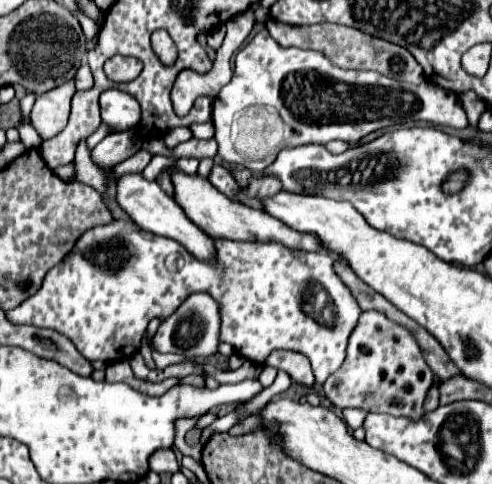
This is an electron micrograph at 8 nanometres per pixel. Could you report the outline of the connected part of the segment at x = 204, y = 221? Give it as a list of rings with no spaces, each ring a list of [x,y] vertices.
[[[173,171],[173,185],[175,185],[175,199],[187,213],[187,217],[203,229],[213,239],[231,239],[231,241],[257,241],[257,243],[281,243],[289,249],[303,251],[303,253],[319,253],[323,251],[321,239],[313,233],[301,233],[293,231],[291,227],[285,227],[285,223],[277,221],[265,211],[247,207],[239,201],[227,199],[223,193],[213,189],[213,185],[199,177],[199,175],[181,175],[179,171]]]

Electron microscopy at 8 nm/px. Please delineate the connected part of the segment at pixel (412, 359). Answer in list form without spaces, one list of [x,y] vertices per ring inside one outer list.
[[[365,311],[349,337],[343,365],[329,375],[323,389],[327,399],[339,409],[359,407],[371,413],[409,415],[417,419],[423,413],[423,401],[431,383],[433,371],[425,363],[413,335],[379,311]]]

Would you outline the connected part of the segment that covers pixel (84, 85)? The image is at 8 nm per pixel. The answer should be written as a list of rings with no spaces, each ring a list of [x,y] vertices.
[[[85,63],[85,65],[81,65],[81,69],[75,75],[75,87],[77,87],[77,91],[83,91],[83,89],[89,89],[91,85],[93,85],[93,75],[91,75],[89,65]]]

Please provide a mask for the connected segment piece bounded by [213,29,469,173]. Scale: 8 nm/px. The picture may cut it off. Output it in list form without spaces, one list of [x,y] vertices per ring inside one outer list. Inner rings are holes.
[[[267,29],[257,33],[243,49],[239,49],[235,57],[233,79],[217,93],[213,101],[213,125],[215,141],[219,143],[219,157],[229,165],[241,165],[253,173],[259,173],[271,165],[283,148],[309,143],[327,145],[335,139],[355,145],[359,139],[377,129],[407,123],[407,117],[409,121],[427,121],[439,127],[465,129],[469,125],[463,107],[455,101],[455,95],[443,87],[433,83],[401,83],[379,75],[377,71],[345,71],[333,67],[319,51],[281,47],[267,33]]]

